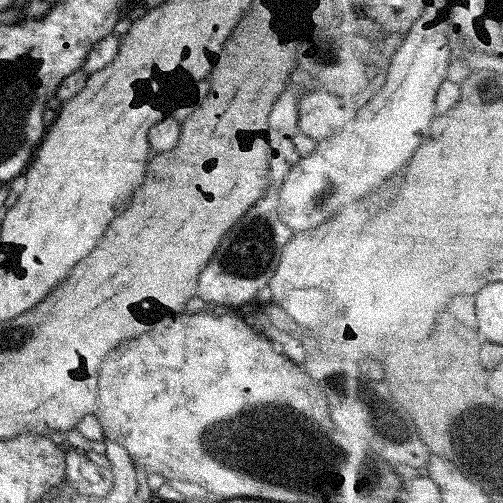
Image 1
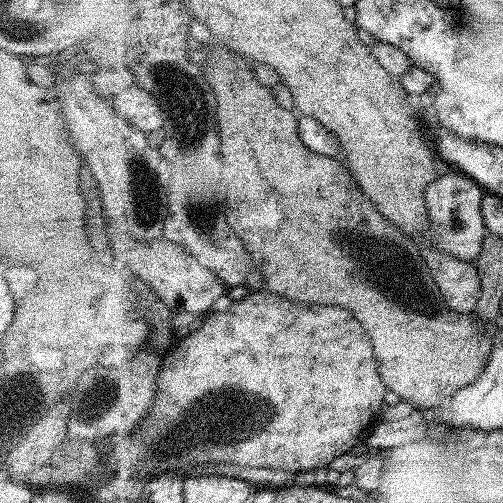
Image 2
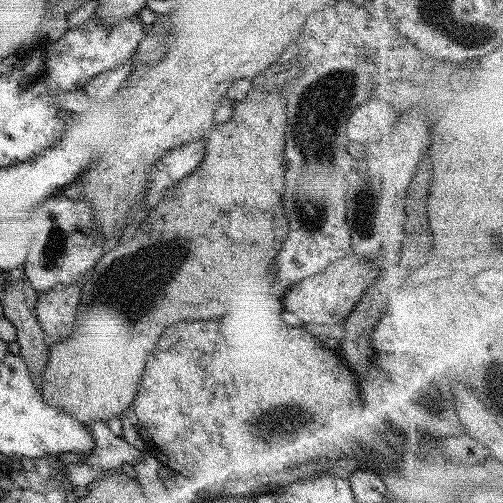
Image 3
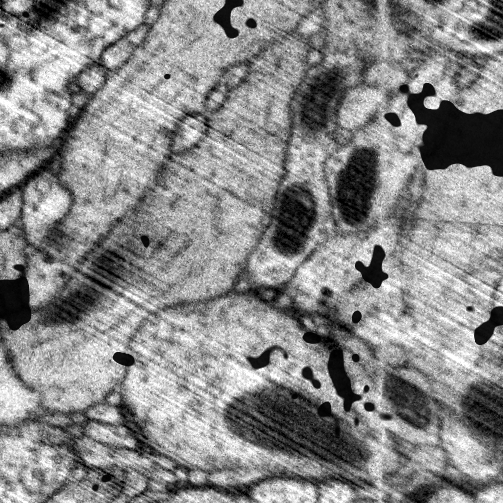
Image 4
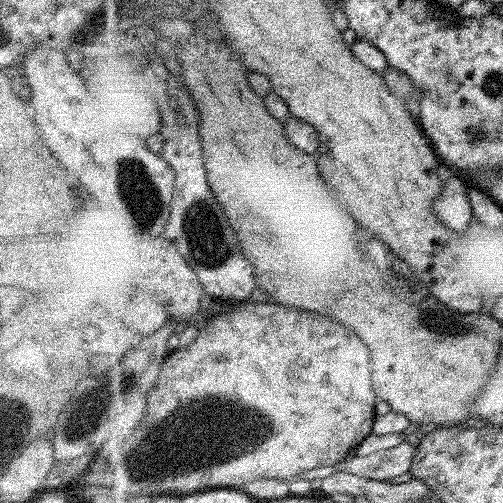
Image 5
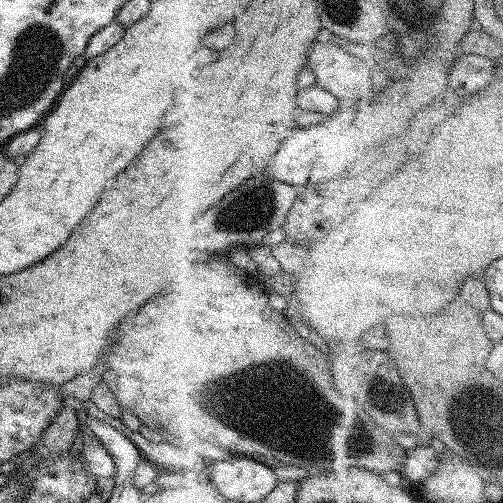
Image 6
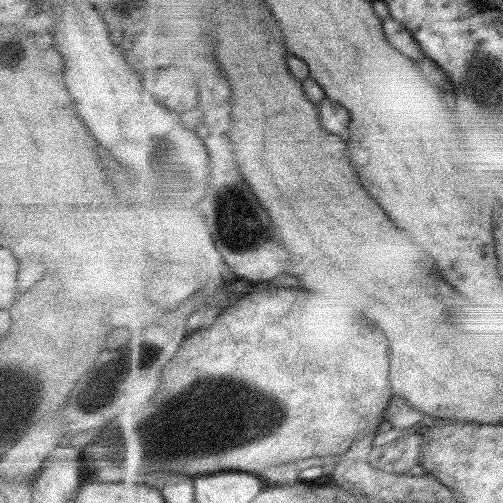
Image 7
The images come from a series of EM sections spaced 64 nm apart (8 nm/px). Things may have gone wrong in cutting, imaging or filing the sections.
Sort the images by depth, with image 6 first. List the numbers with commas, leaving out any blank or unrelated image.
6, 1, 7, 5, 4, 2, 3

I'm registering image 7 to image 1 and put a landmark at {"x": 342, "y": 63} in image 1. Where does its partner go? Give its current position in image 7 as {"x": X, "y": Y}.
{"x": 156, "y": 34}

